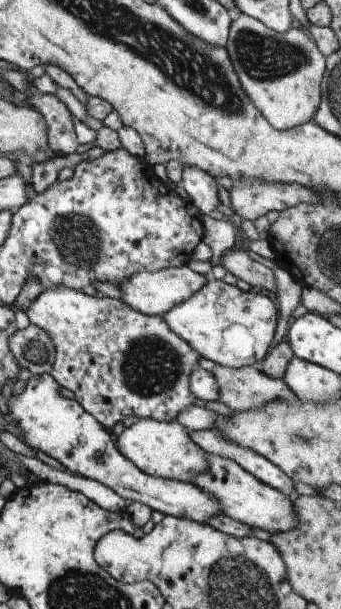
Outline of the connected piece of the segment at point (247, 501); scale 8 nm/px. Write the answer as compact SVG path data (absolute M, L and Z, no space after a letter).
M207 453L206 460L206 471L190 479L188 483L214 497L218 501L218 508L222 509L222 515L249 527L264 529L269 533L285 533L296 526L298 522L294 512L296 502L259 481L229 458Z

